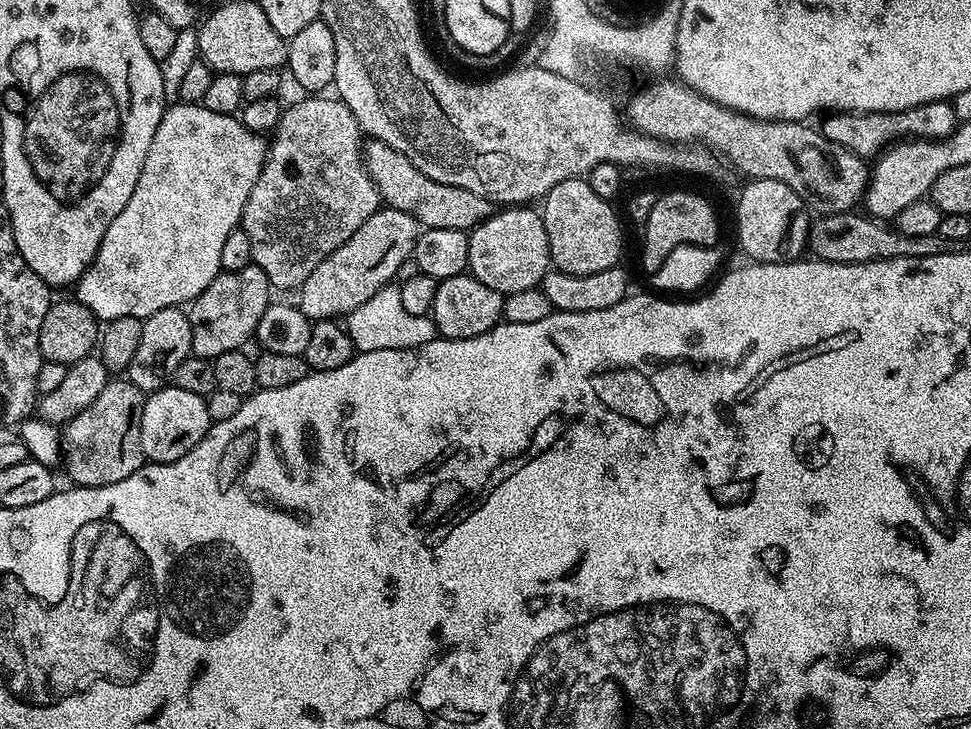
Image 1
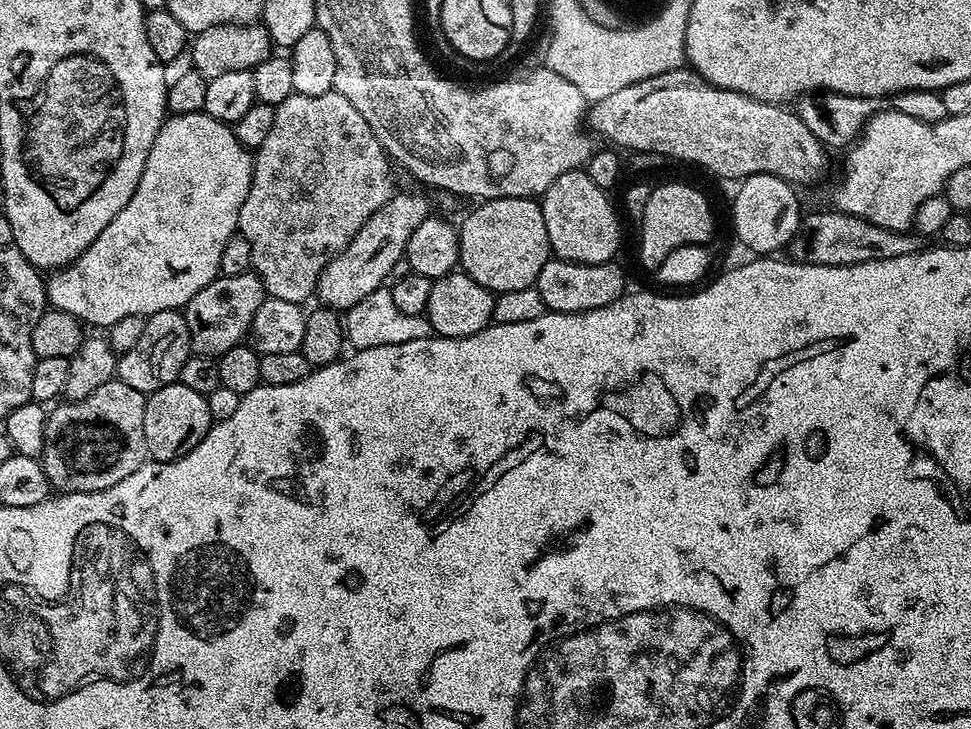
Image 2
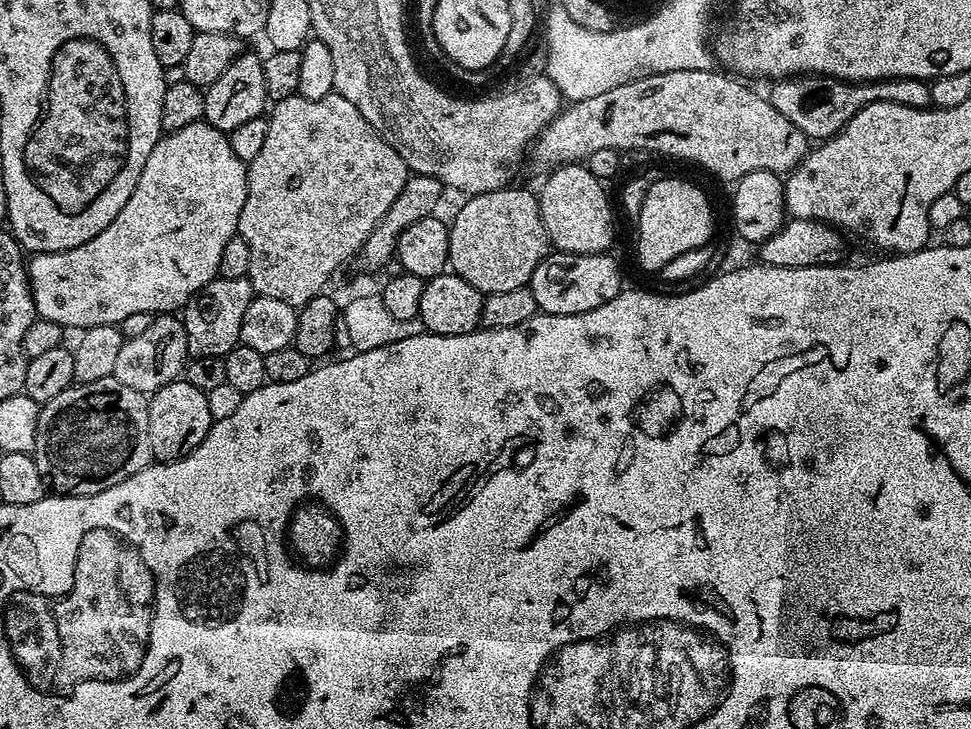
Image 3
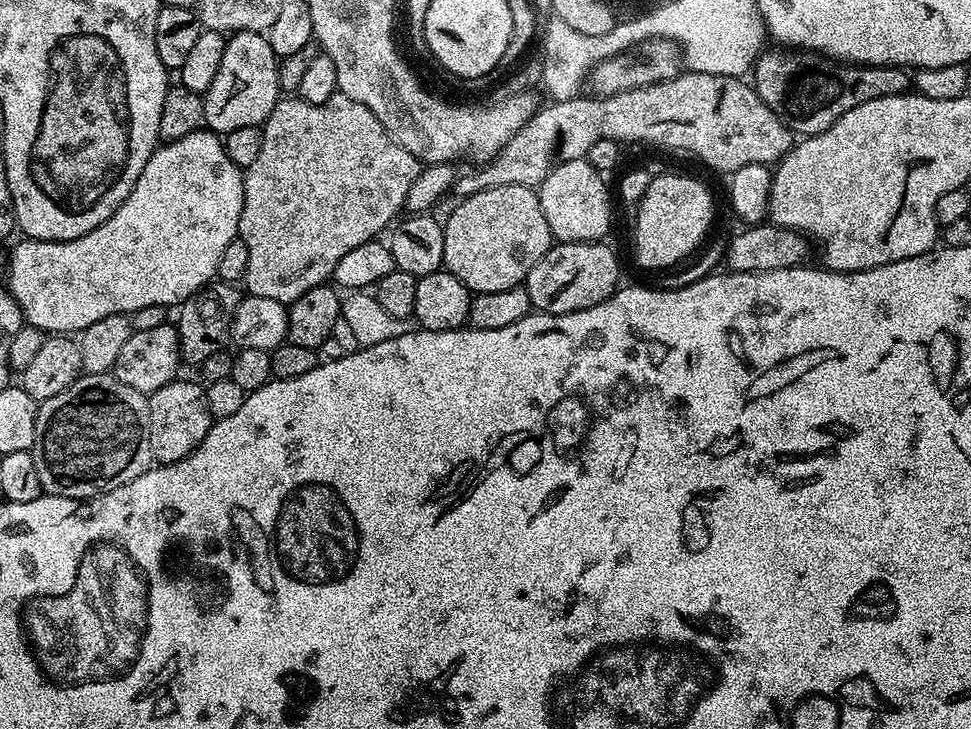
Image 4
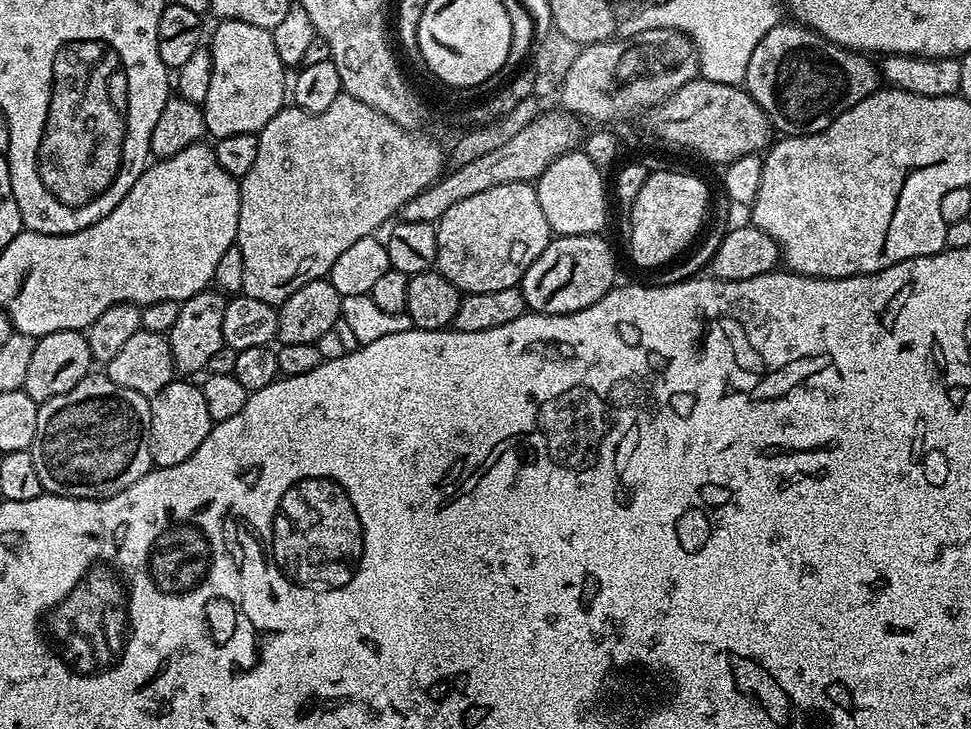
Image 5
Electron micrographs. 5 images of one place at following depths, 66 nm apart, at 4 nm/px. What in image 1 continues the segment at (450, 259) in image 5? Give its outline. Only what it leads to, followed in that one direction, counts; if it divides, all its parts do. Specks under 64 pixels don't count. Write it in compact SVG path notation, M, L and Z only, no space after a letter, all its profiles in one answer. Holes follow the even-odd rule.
M532 206L501 207L468 232L468 272L478 278L482 286L490 286L490 290L507 294L514 290L530 290L543 285L544 276L549 272L552 263L550 242L546 238L543 215L534 209Z

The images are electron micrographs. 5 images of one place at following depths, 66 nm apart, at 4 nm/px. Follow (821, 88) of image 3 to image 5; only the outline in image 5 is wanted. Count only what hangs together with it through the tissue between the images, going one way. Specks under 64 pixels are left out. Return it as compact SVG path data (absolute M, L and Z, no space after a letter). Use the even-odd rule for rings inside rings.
M791 23L776 24L766 34L766 38L754 46L750 66L746 66L743 87L767 114L769 124L777 133L784 136L809 136L826 130L826 126L830 126L838 114L846 114L850 106L858 106L862 98L877 92L882 77L879 67L875 63L871 64L867 55L854 52L851 48L842 48L802 23Z

